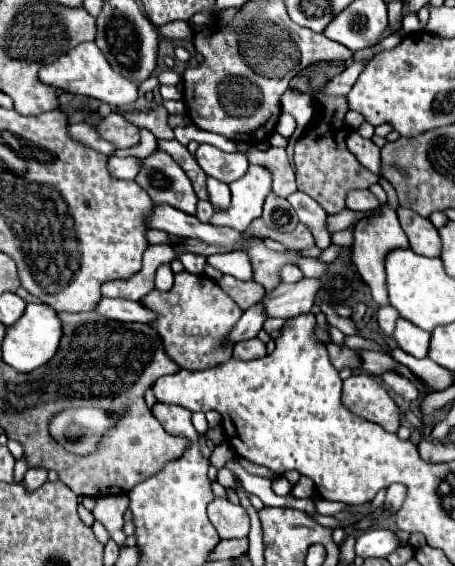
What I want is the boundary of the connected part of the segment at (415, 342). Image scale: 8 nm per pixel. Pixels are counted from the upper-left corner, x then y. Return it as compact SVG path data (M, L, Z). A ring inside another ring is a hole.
M398 318L396 322L396 332L394 332L394 340L398 342L398 346L408 352L414 358L426 358L428 356L428 346L430 346L430 332L420 330L418 326L414 326L412 322Z

